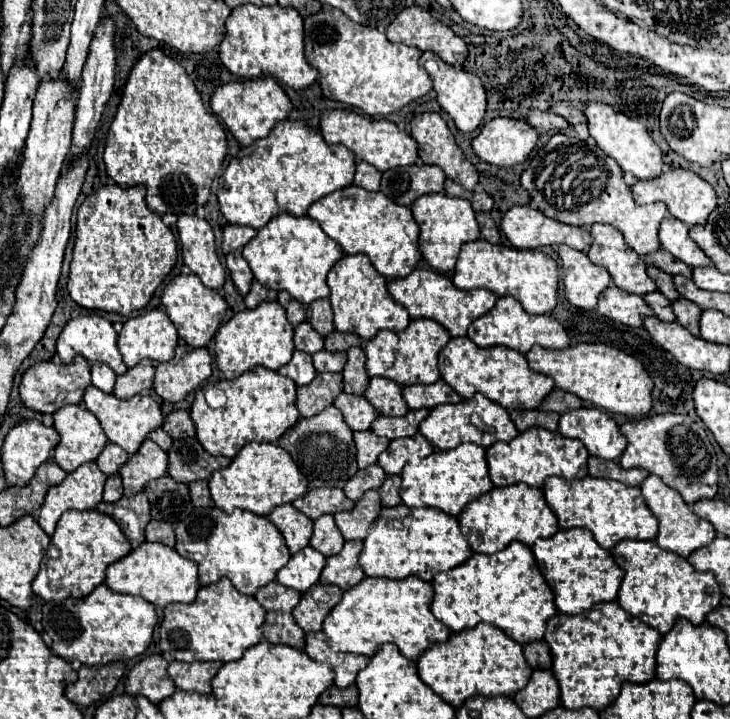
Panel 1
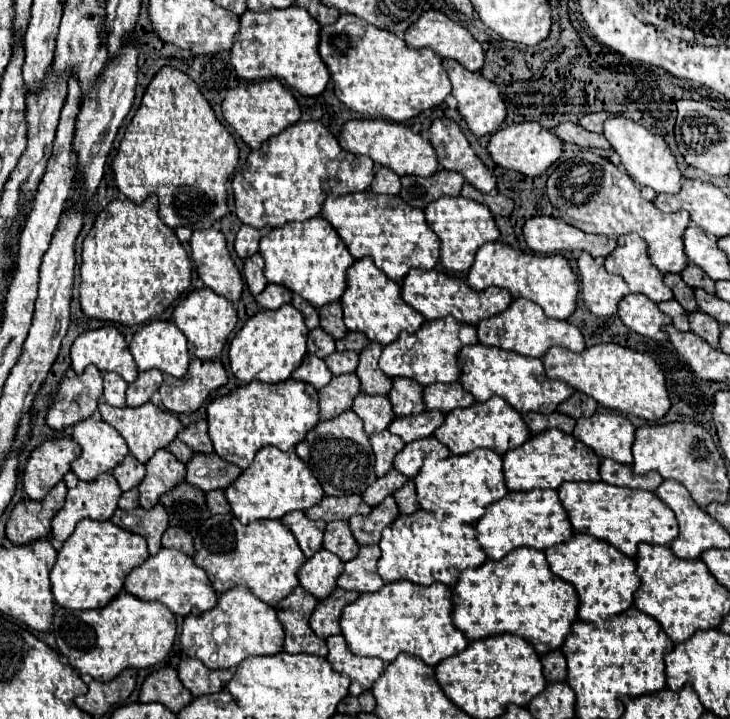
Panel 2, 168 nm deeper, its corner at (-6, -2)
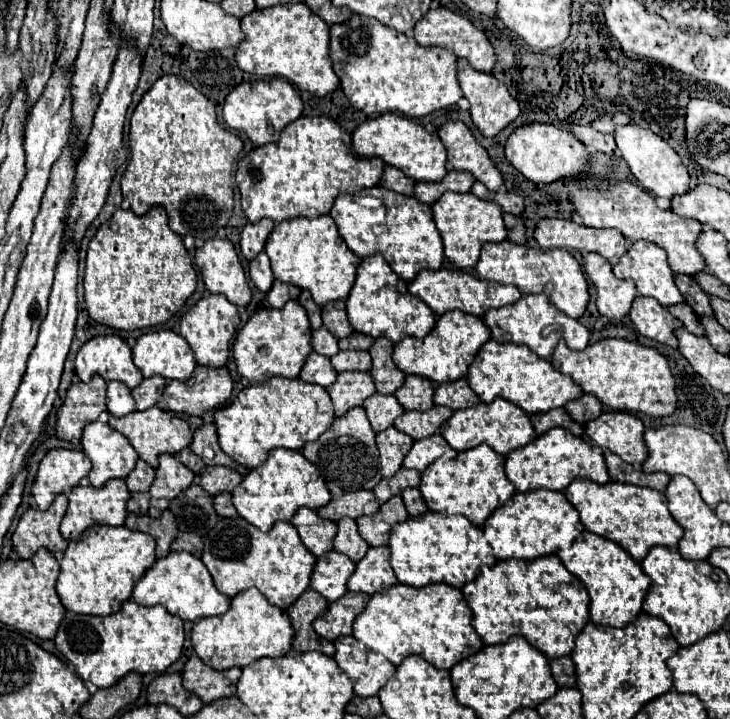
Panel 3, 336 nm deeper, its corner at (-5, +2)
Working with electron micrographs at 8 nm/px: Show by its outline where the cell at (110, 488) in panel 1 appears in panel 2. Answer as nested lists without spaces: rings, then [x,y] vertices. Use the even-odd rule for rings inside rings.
[[[130,489],[130,491],[126,491],[126,493],[120,497],[118,507],[120,507],[122,511],[136,509],[136,507],[138,507],[138,489]]]

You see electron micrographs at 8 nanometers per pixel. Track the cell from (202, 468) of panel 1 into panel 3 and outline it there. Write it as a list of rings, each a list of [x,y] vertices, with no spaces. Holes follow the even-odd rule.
[[[207,465],[201,473],[197,473],[195,479],[209,495],[217,493],[231,493],[235,485],[241,483],[241,475],[231,467],[219,467],[219,465]]]

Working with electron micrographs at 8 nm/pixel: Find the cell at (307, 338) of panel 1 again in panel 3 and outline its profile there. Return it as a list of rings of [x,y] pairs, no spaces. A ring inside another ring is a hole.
[[[325,327],[313,331],[311,345],[313,345],[313,351],[317,351],[319,355],[325,355],[325,357],[333,357],[339,351],[337,339]]]

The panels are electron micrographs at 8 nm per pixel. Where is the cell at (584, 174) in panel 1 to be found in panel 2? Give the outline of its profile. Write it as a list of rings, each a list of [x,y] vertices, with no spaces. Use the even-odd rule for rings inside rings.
[[[592,149],[578,151],[570,161],[554,165],[548,173],[548,197],[558,215],[584,233],[618,237],[638,233],[648,243],[648,255],[662,273],[680,273],[688,265],[684,253],[684,231],[690,223],[688,211],[664,213],[644,201],[640,187],[614,163],[594,155]]]

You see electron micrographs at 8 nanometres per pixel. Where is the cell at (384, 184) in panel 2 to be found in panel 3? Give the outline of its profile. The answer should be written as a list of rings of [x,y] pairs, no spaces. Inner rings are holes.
[[[387,165],[385,171],[383,171],[383,177],[379,181],[381,187],[387,187],[395,193],[401,193],[401,195],[411,195],[411,187],[413,187],[413,179],[407,179],[407,175],[403,175],[403,171]]]

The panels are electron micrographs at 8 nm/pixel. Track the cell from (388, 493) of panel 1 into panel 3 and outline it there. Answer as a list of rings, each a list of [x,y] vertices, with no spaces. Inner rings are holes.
[[[407,487],[407,489],[403,489],[403,491],[401,491],[401,497],[403,497],[405,507],[407,507],[407,511],[409,511],[409,515],[411,515],[411,517],[421,515],[421,513],[425,513],[425,511],[427,511],[425,501],[423,501],[421,493],[419,493],[415,487]]]

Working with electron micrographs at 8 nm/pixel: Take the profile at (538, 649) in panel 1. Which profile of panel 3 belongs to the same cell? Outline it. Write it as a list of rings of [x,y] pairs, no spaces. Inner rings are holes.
[[[569,655],[559,659],[551,659],[551,673],[559,687],[575,687],[575,665],[571,663]]]

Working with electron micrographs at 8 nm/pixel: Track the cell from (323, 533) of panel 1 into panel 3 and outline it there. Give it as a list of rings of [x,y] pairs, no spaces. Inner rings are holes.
[[[343,517],[341,521],[337,521],[337,535],[333,539],[333,549],[347,555],[355,563],[367,553],[369,545],[361,539],[355,519]]]

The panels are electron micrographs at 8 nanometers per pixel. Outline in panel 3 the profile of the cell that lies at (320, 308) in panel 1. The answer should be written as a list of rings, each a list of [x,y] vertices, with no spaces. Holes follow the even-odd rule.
[[[329,301],[323,305],[321,309],[321,315],[323,315],[323,325],[337,337],[347,337],[353,327],[351,323],[347,321],[347,313],[345,313],[345,301]]]

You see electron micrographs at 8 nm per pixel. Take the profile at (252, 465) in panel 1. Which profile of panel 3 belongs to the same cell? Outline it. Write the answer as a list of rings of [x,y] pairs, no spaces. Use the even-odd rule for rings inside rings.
[[[271,449],[267,459],[243,477],[231,497],[237,513],[263,531],[271,529],[275,521],[289,521],[299,507],[319,509],[331,501],[317,467],[293,449]],[[315,477],[317,481],[313,481]]]

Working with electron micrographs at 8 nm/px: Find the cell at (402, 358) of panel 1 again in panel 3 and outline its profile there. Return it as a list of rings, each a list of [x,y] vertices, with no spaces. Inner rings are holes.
[[[459,309],[443,313],[429,335],[421,337],[405,337],[399,343],[395,343],[393,349],[393,363],[407,375],[421,375],[429,381],[443,383],[443,381],[455,381],[459,377],[467,375],[467,369],[477,355],[479,347],[489,341],[489,329],[485,327],[481,317],[467,315]]]

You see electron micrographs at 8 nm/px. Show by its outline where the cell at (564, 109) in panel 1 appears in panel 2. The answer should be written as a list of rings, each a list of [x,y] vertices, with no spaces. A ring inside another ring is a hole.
[[[600,111],[600,113],[592,113],[592,115],[584,115],[580,125],[586,129],[586,131],[592,131],[592,133],[602,133],[604,131],[604,121],[608,119],[610,115],[606,111]]]

